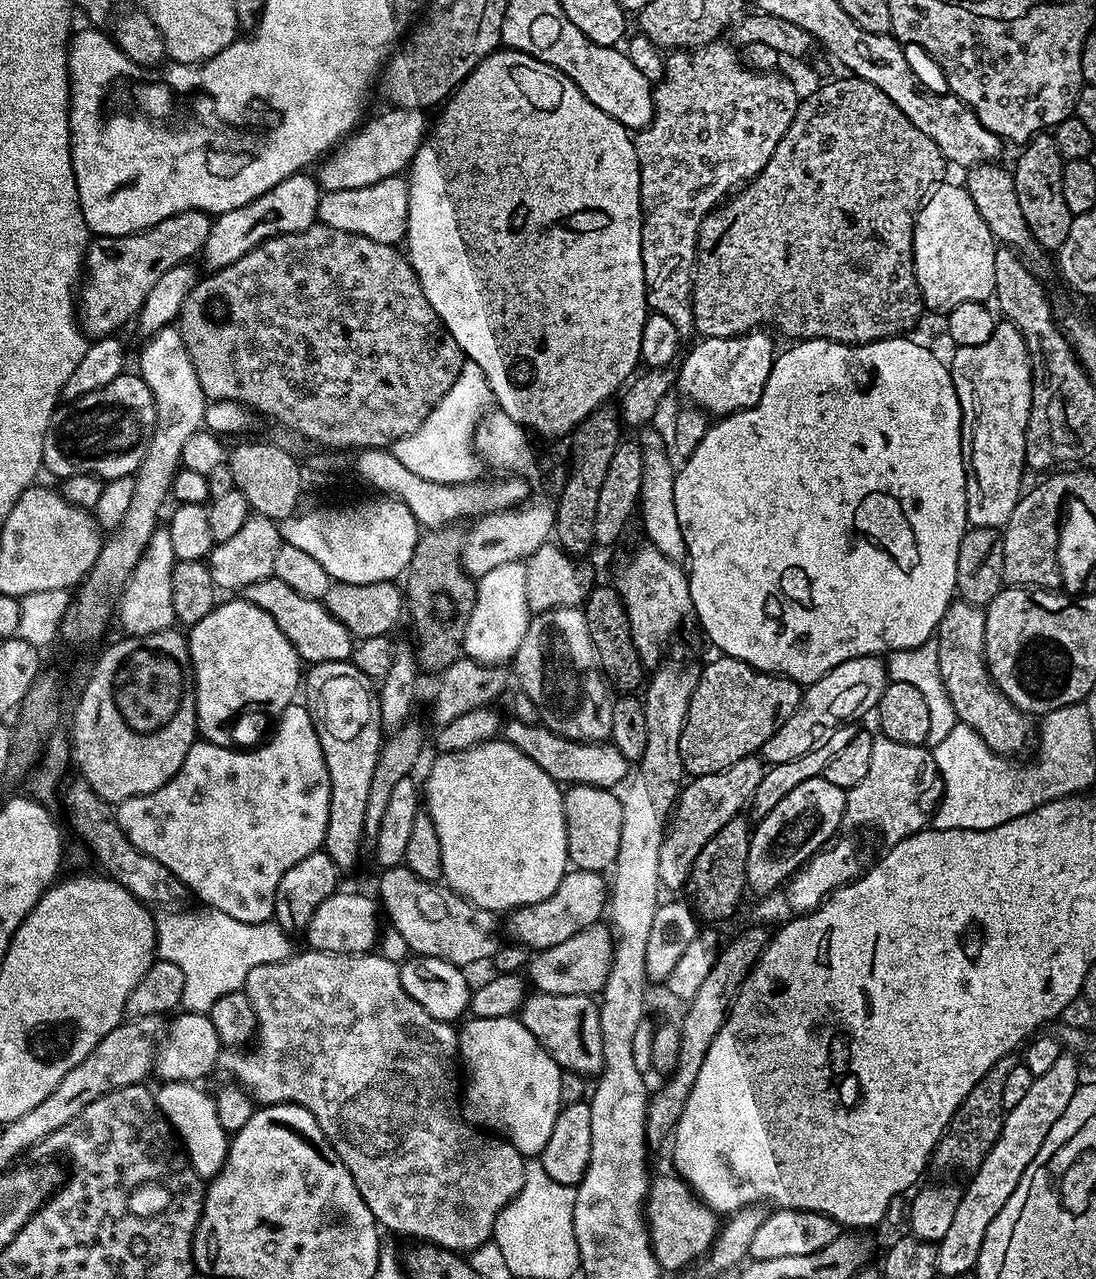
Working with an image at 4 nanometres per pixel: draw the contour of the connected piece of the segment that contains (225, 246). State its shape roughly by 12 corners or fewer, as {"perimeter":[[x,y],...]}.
{"perimeter":[[294,172],[213,219],[202,259],[225,268],[317,223],[322,189]]}

